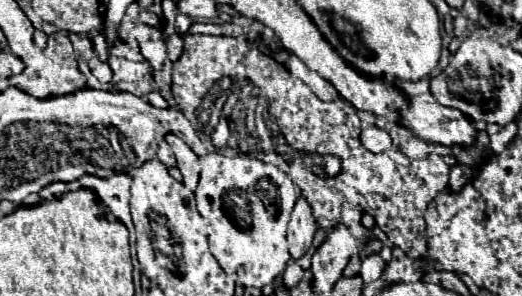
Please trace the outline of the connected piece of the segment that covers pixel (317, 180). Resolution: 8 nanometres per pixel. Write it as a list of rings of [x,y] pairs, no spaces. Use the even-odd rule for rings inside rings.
[[[193,33],[181,39],[183,53],[173,69],[171,93],[179,99],[183,115],[195,125],[209,151],[231,157],[249,155],[251,151],[251,157],[283,169],[309,203],[317,225],[325,231],[341,223],[361,235],[361,215],[371,213],[393,245],[415,259],[427,255],[425,211],[439,193],[452,191],[447,187],[449,167],[441,157],[411,159],[397,146],[381,153],[363,149],[359,139],[361,119],[355,107],[341,99],[323,103],[303,81],[257,51],[253,43]],[[249,115],[253,115],[253,127]],[[221,123],[225,123],[225,129],[221,129]],[[309,153],[337,157],[341,161],[339,175],[315,175],[307,163]]]

